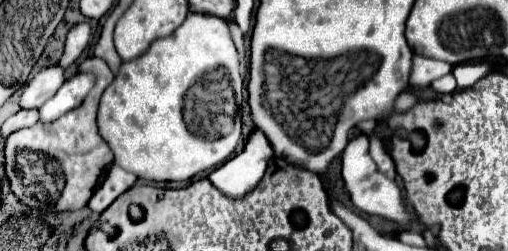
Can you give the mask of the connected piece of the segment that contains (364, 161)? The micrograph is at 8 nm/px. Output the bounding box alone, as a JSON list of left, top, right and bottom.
[343,135,411,227]

